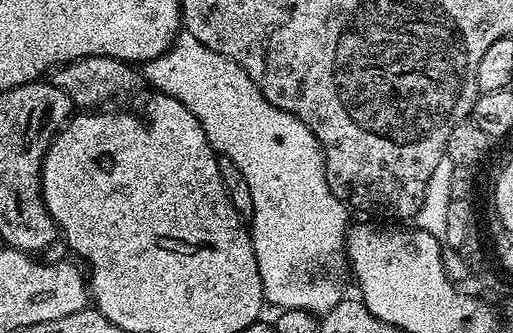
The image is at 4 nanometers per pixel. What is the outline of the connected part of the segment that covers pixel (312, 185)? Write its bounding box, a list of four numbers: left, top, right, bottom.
[143,32,351,316]

